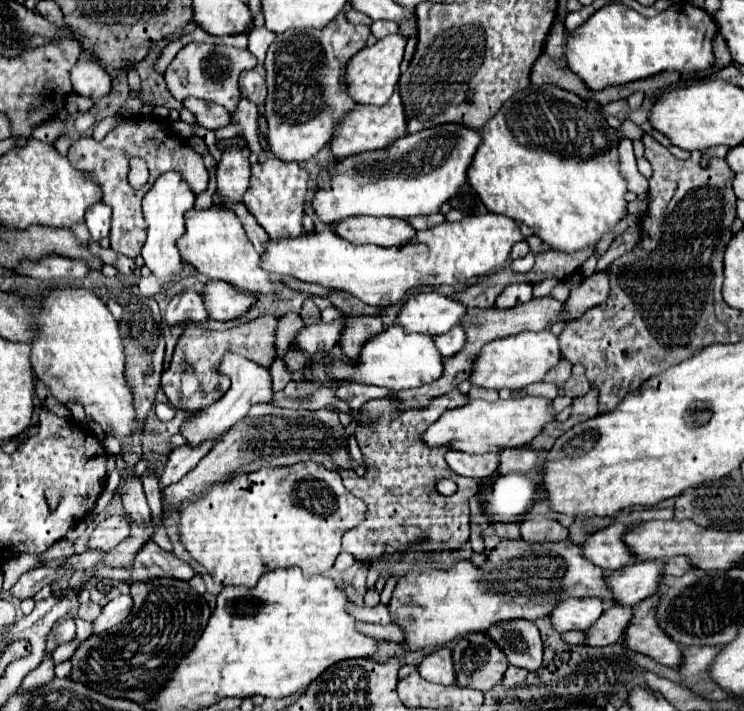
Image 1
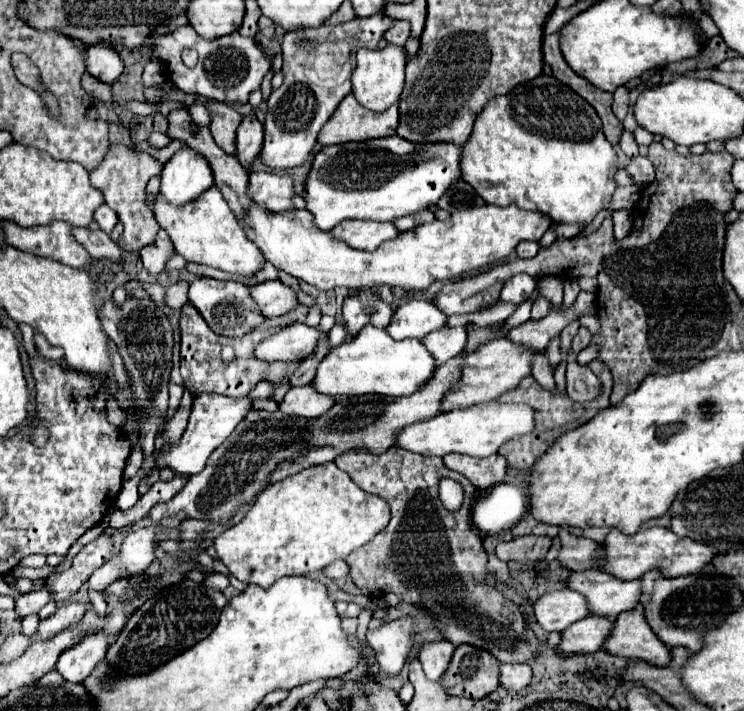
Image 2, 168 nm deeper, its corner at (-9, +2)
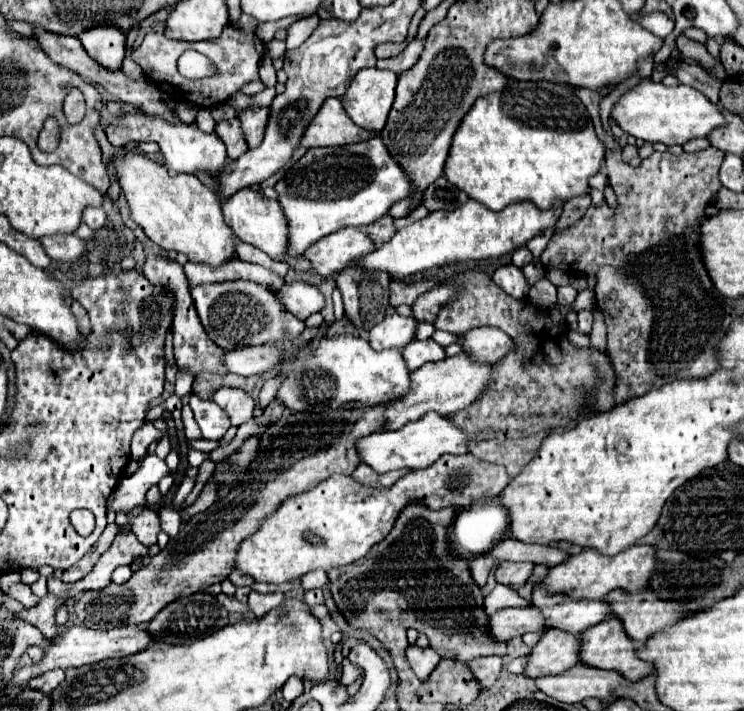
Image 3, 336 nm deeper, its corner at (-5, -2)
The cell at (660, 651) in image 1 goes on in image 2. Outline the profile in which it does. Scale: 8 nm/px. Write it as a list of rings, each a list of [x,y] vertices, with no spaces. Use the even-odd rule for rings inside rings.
[[[636,604],[636,608],[622,612],[616,618],[612,640],[608,640],[604,648],[608,648],[614,656],[646,660],[656,666],[666,666],[672,660],[670,648],[652,632],[642,604]]]

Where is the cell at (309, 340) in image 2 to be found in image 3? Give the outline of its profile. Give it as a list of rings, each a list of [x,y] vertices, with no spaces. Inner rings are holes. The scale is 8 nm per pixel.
[[[270,344],[252,346],[252,348],[238,348],[224,354],[224,366],[232,374],[240,376],[256,376],[266,370],[276,368],[282,362],[282,352]]]

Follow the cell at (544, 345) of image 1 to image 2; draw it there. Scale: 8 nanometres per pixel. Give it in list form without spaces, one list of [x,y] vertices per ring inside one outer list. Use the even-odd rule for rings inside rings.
[[[510,338],[492,340],[492,344],[486,344],[480,348],[480,352],[472,352],[464,364],[464,376],[460,380],[460,388],[452,388],[448,396],[444,396],[444,410],[454,408],[466,408],[474,404],[488,404],[498,400],[504,392],[514,390],[526,376],[532,374],[532,360],[536,356],[548,356],[546,350],[534,350],[524,344],[516,344]]]

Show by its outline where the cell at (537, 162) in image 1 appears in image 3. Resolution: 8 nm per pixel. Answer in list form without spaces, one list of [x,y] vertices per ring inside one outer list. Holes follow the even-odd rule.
[[[510,82],[510,84],[506,84],[504,90],[500,90],[500,92],[480,96],[480,100],[476,100],[474,106],[466,112],[462,124],[460,124],[460,126],[456,128],[456,132],[454,132],[452,146],[450,146],[450,154],[448,154],[446,166],[444,166],[444,176],[448,178],[450,184],[454,184],[456,188],[464,190],[470,198],[482,202],[482,204],[488,206],[490,210],[502,210],[502,208],[508,206],[508,204],[524,202],[524,200],[530,200],[530,202],[538,204],[540,210],[546,210],[546,208],[550,208],[556,200],[566,202],[566,200],[570,200],[570,198],[576,198],[576,196],[582,196],[582,194],[590,192],[588,178],[600,170],[600,162],[602,162],[602,160],[604,160],[604,146],[602,146],[602,142],[598,140],[598,136],[596,136],[596,132],[594,132],[592,118],[590,118],[586,106],[580,102],[580,98],[574,94],[574,90],[572,90],[570,86],[562,86],[562,84],[554,84],[554,82]]]

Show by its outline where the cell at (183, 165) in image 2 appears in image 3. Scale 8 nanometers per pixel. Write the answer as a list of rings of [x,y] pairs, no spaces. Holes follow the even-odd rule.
[[[130,112],[118,116],[116,122],[110,122],[106,126],[106,136],[110,144],[114,146],[126,146],[132,142],[132,138],[145,138],[145,142],[156,142],[164,154],[164,164],[170,168],[172,174],[176,172],[196,172],[206,170],[208,174],[216,174],[224,168],[226,162],[226,146],[218,138],[216,132],[202,132],[196,124],[184,124],[180,120],[164,120],[160,116],[148,116],[144,112]]]

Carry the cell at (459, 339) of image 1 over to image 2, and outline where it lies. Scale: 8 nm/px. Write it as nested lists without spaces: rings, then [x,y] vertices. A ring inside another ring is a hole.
[[[464,326],[442,328],[440,332],[428,334],[424,338],[424,346],[432,352],[432,356],[436,356],[436,364],[440,366],[444,364],[444,360],[450,360],[452,356],[456,356],[456,352],[460,352],[460,348],[464,348],[464,340]]]

